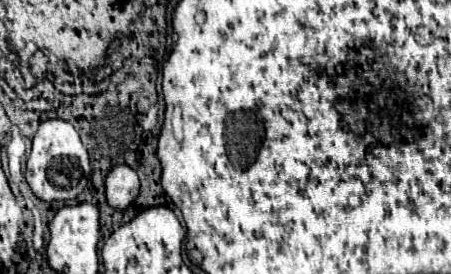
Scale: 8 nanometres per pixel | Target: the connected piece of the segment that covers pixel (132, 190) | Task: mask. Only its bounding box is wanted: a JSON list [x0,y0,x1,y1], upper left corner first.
[107,165,139,209]

